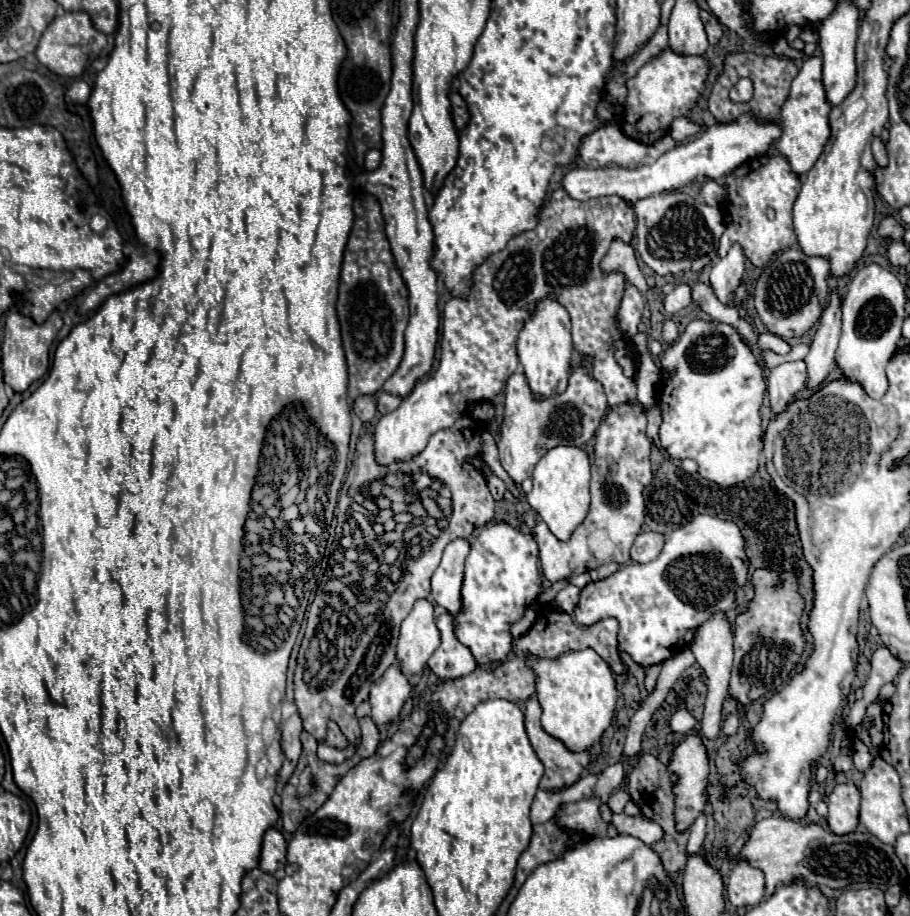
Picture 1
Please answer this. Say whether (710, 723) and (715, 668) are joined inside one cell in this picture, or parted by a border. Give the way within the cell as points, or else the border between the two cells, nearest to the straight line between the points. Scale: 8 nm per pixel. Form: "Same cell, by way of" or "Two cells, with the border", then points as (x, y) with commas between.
Same cell, by way of (716, 696)

